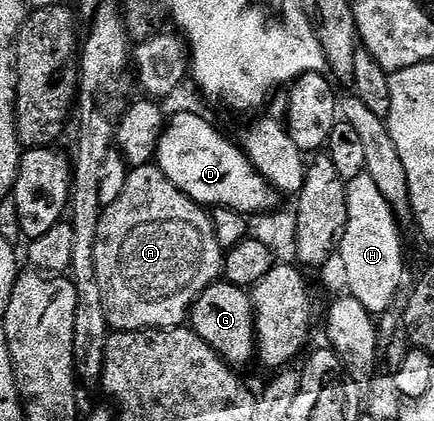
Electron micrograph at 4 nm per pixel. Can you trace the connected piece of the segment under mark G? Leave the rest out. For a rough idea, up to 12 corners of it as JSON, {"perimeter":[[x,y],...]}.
{"perimeter":[[213,282],[189,325],[235,367],[256,354],[254,303]]}

